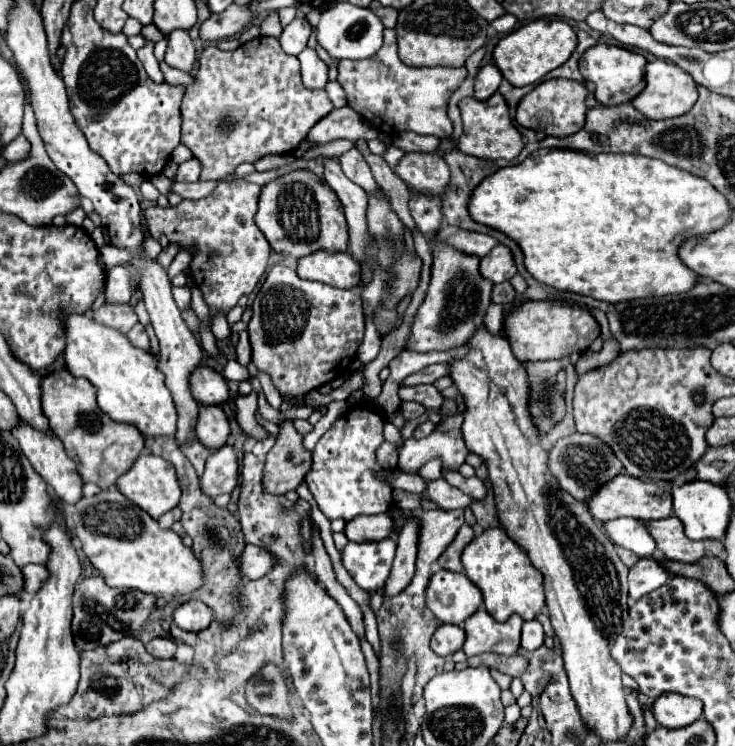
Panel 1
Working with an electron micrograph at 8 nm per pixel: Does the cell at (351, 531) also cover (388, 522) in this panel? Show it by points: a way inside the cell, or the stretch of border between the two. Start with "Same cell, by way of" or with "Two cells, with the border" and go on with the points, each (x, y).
Same cell, by way of (359, 529)

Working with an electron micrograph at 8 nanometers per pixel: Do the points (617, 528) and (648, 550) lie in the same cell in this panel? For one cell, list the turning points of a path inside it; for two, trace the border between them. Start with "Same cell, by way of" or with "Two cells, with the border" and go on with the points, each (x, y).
Same cell, by way of (633, 539)

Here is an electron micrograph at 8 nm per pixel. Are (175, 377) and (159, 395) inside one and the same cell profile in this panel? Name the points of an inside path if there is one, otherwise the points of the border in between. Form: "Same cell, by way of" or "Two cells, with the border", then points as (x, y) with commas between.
Two cells, with the border (157, 360), (157, 370), (164, 374), (166, 387), (168, 387), (172, 394), (177, 411), (174, 437)

